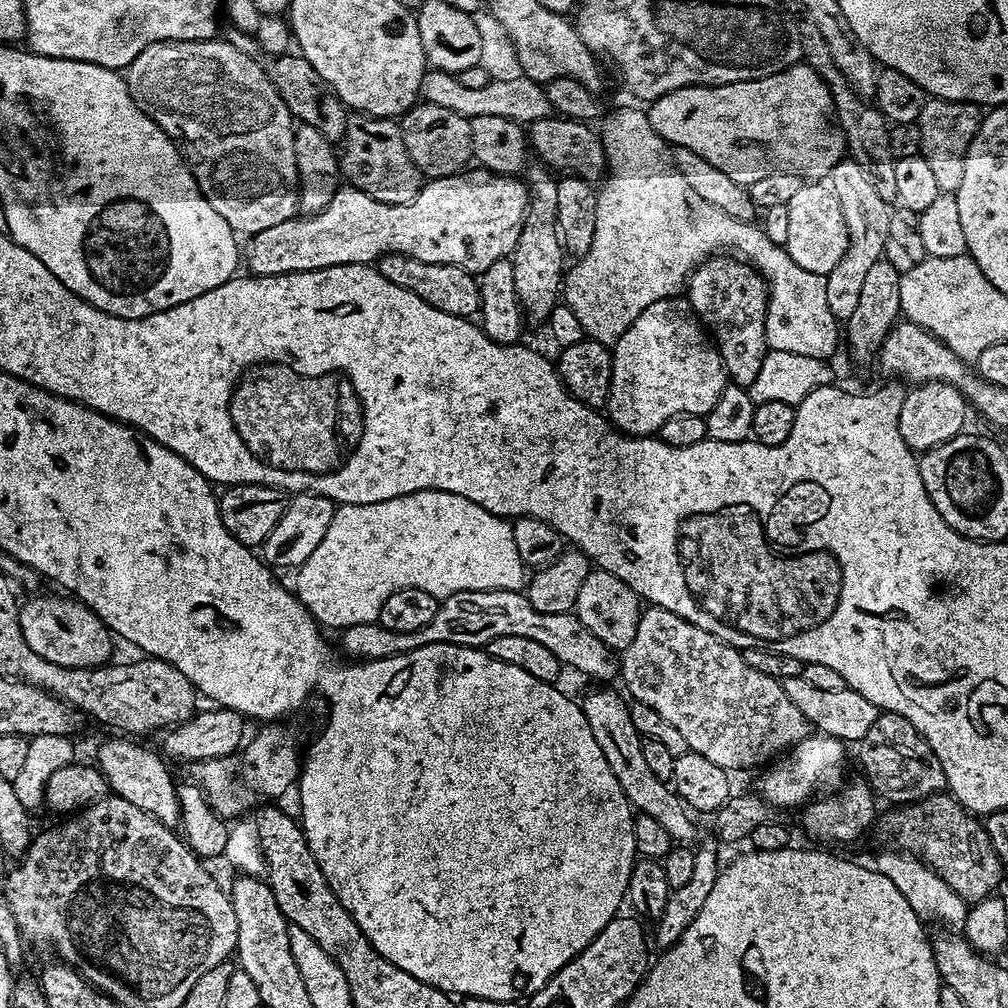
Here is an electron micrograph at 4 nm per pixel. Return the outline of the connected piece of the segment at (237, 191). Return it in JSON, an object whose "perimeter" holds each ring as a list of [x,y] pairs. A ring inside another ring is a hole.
{"perimeter":[[[227,39],[163,40],[146,46],[126,69],[134,102],[180,149],[202,194],[226,218],[232,231],[245,237],[293,219],[298,212],[298,177],[294,162],[294,117],[270,82],[259,59],[242,54]]]}

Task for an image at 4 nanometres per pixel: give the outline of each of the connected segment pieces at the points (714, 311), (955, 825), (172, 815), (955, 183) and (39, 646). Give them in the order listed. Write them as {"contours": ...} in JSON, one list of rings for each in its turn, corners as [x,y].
{"contours":[[[[717,254],[703,260],[688,277],[686,299],[720,351],[727,379],[741,386],[752,384],[758,378],[758,370],[762,370],[766,351],[764,323],[768,313],[768,285],[764,277],[735,255]]],[[[951,794],[928,796],[911,804],[896,806],[879,817],[878,828],[892,835],[897,849],[915,856],[932,868],[954,894],[967,902],[988,899],[997,891],[1006,866],[996,857],[983,823],[967,812]]],[[[118,738],[122,740],[108,740],[100,748],[95,763],[98,765],[101,774],[104,776],[104,783],[115,795],[126,798],[126,802],[134,802],[138,810],[146,810],[158,822],[162,822],[167,828],[175,829],[180,823],[180,807],[178,806],[177,781],[172,781],[172,772],[167,768],[165,757],[159,751],[151,752],[140,744],[135,744],[135,739]]],[[[925,99],[918,121],[918,129],[920,128],[918,152],[930,165],[930,171],[934,173],[941,193],[955,194],[958,186],[962,186],[962,170],[966,170],[968,148],[980,128],[981,119],[981,109],[977,105],[969,104],[967,100]]],[[[59,595],[36,596],[20,604],[20,625],[30,650],[46,658],[46,662],[54,662],[63,668],[93,669],[109,663],[113,659],[113,633],[85,604],[67,595]]]]}

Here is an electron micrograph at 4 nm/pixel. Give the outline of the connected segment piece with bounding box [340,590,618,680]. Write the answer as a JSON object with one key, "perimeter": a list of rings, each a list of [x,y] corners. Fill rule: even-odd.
{"perimeter":[[[482,590],[481,592],[455,592],[440,600],[438,610],[431,622],[426,622],[422,630],[414,630],[408,634],[398,634],[394,630],[386,630],[381,624],[355,624],[353,628],[343,629],[340,644],[349,652],[352,658],[367,658],[369,660],[381,660],[387,656],[397,656],[403,652],[409,652],[415,648],[421,648],[427,644],[464,644],[467,648],[480,648],[486,646],[494,638],[502,638],[502,634],[518,634],[521,638],[531,638],[533,642],[542,642],[554,658],[558,658],[561,665],[577,668],[584,676],[592,680],[612,680],[618,676],[618,656],[602,638],[590,634],[586,626],[572,612],[559,612],[558,614],[542,614],[530,606],[527,595],[523,591],[511,592],[510,590]]]}

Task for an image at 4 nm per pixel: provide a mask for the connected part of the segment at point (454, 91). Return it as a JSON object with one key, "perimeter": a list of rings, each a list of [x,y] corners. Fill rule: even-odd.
{"perimeter":[[[428,70],[424,74],[420,96],[429,104],[443,106],[446,110],[454,110],[454,114],[462,114],[469,118],[482,114],[498,114],[500,118],[510,118],[521,126],[527,126],[538,118],[553,115],[547,91],[537,81],[529,80],[523,74],[515,75],[509,80],[492,78],[486,86],[471,88],[471,86],[462,86],[459,75]]]}

